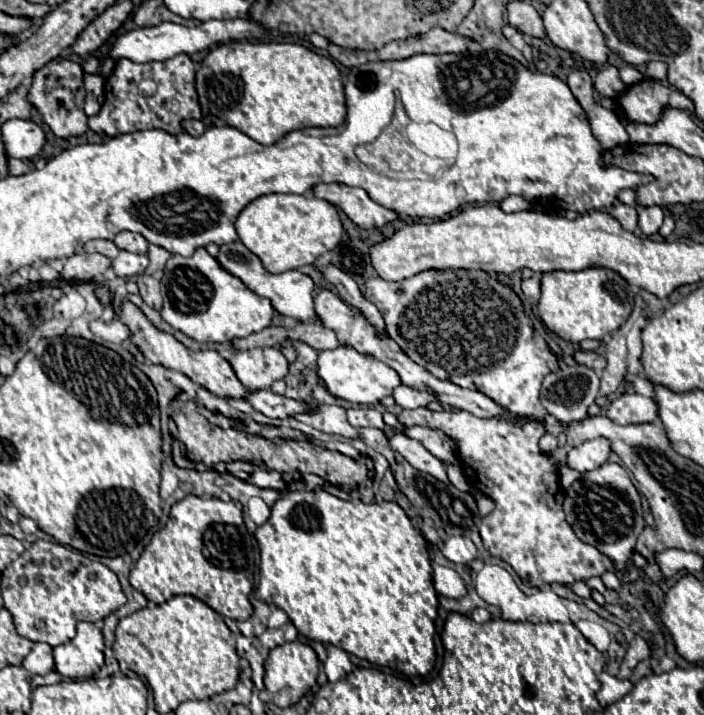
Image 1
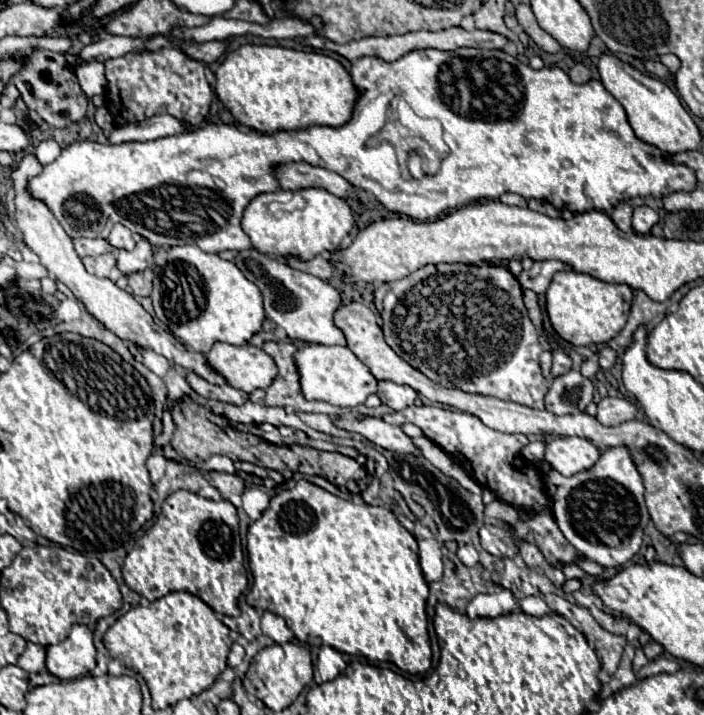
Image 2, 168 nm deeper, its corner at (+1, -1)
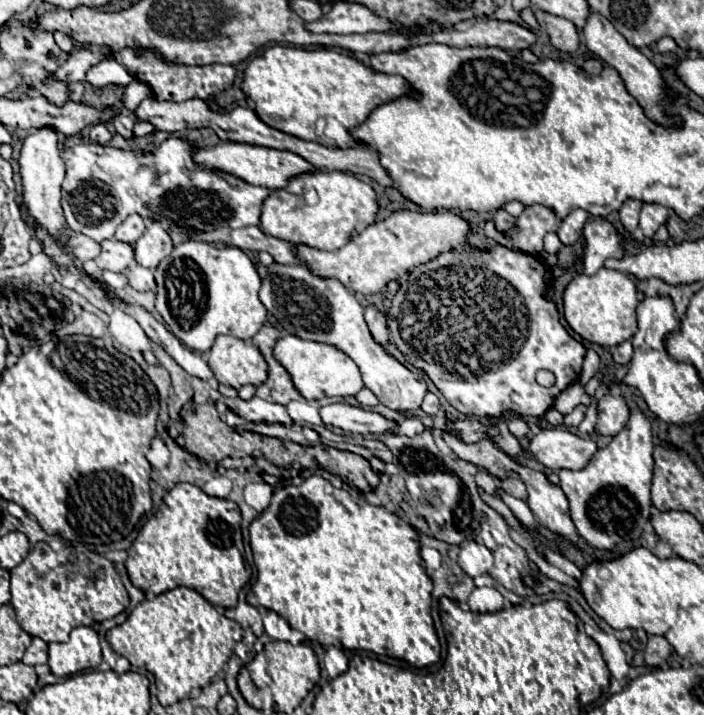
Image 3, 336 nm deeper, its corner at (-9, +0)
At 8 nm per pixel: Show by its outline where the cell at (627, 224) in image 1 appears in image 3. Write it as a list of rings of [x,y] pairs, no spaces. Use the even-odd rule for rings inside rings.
[[[628,199],[624,201],[624,205],[620,207],[620,221],[624,225],[624,229],[628,233],[634,233],[638,229],[638,215],[640,215],[642,203],[636,199]]]

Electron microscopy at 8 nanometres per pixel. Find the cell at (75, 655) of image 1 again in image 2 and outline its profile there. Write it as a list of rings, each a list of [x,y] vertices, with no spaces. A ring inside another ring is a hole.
[[[74,624],[68,638],[60,644],[46,646],[46,668],[60,680],[72,680],[86,676],[96,666],[96,648],[92,644],[92,632]]]

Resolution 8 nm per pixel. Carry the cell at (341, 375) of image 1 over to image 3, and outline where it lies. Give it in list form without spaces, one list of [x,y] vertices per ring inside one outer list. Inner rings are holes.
[[[284,335],[274,347],[274,357],[286,367],[286,371],[294,381],[294,387],[308,401],[316,401],[324,397],[348,397],[348,395],[354,397],[358,395],[360,389],[364,389],[356,363],[352,363],[352,359],[344,355],[344,351],[332,345],[304,341],[296,335]]]

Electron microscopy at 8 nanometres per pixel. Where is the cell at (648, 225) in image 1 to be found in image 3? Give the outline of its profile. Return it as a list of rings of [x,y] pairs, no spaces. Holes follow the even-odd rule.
[[[646,203],[640,211],[640,229],[646,237],[654,237],[660,225],[664,225],[668,219],[668,209],[658,203]]]

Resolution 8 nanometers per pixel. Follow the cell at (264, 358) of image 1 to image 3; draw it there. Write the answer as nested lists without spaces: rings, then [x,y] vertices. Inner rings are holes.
[[[218,335],[210,349],[208,365],[218,383],[240,389],[242,385],[260,385],[268,379],[268,363],[254,343],[246,343],[232,335]]]

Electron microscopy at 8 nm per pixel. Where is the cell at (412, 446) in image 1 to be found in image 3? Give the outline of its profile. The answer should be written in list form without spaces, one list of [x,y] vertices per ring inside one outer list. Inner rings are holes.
[[[334,403],[320,409],[320,417],[324,425],[338,427],[348,433],[360,433],[360,435],[386,435],[386,433],[398,433],[398,423],[374,413],[364,411],[360,407],[352,407],[348,403]]]

